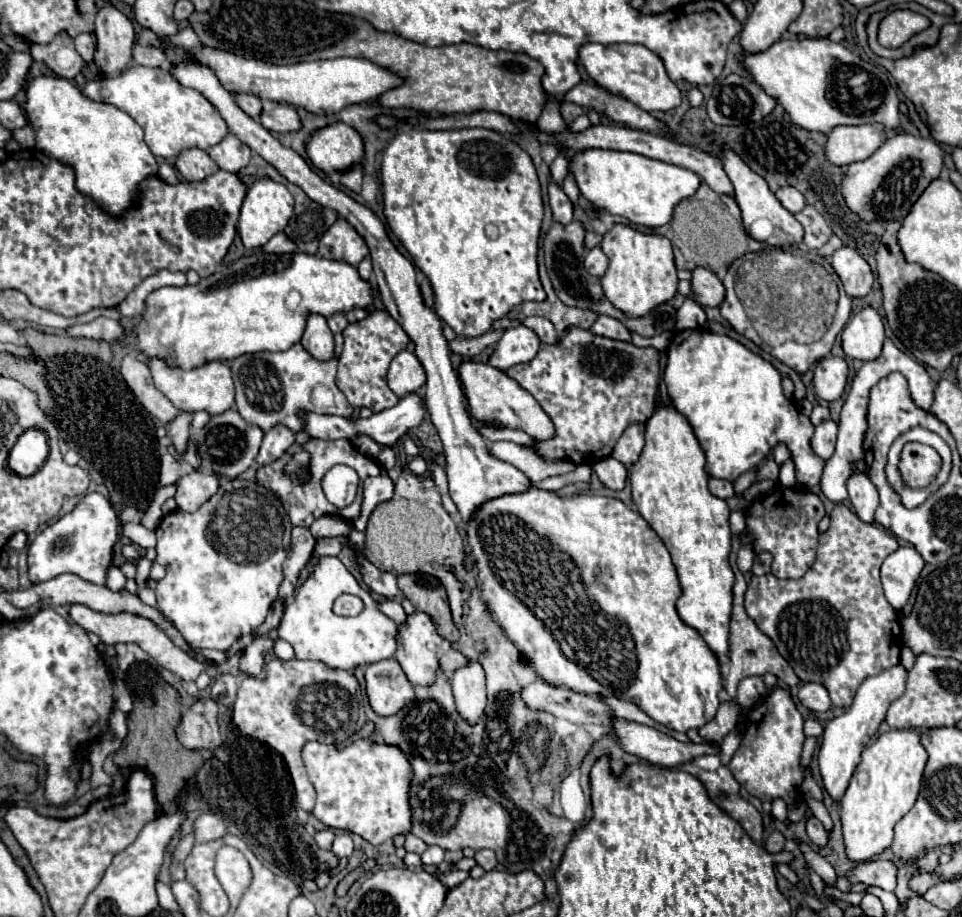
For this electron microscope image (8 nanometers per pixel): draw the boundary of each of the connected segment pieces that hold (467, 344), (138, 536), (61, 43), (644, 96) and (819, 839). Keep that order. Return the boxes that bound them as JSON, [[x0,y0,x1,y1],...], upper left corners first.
[[448,331,500,359],[123,523,157,549],[30,33,84,79],[578,43,682,113],[806,817,828,847]]

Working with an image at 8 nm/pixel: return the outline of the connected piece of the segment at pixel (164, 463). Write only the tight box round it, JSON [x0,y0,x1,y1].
[160,453,180,487]

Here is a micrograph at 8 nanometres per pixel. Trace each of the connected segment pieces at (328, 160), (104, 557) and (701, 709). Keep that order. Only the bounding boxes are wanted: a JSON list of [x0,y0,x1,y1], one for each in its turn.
[[306,123,364,173],[28,493,118,585],[464,485,722,733]]

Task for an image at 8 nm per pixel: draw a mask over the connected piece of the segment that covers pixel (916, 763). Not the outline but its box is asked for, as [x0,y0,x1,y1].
[840,729,928,861]

